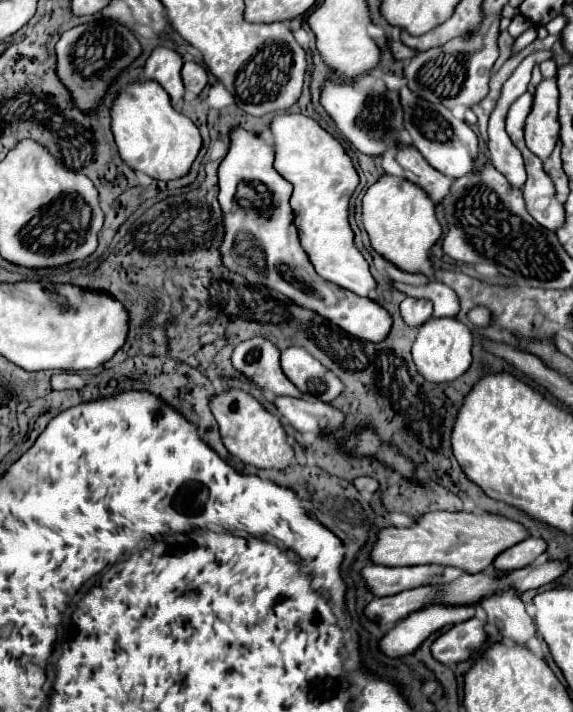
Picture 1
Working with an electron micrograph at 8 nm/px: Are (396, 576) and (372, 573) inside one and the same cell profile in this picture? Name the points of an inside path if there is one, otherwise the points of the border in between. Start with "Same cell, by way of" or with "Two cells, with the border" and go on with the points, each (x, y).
Same cell, by way of (384, 575)

